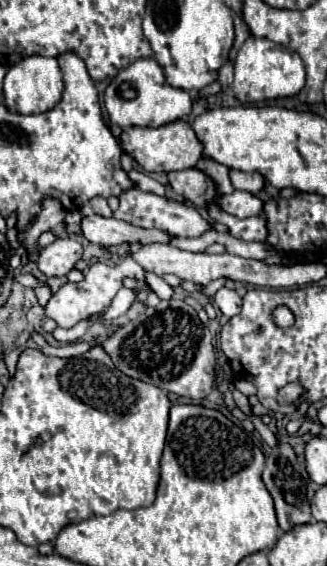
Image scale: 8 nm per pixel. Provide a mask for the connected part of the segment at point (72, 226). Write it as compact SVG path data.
M69 210L67 216L65 216L65 224L67 224L67 232L81 232L79 228L79 222L81 222L81 214L77 210Z

